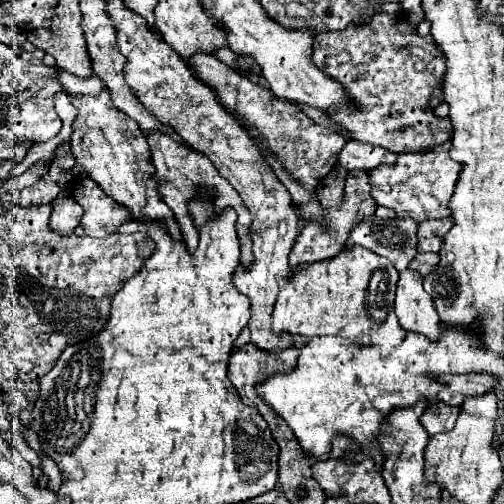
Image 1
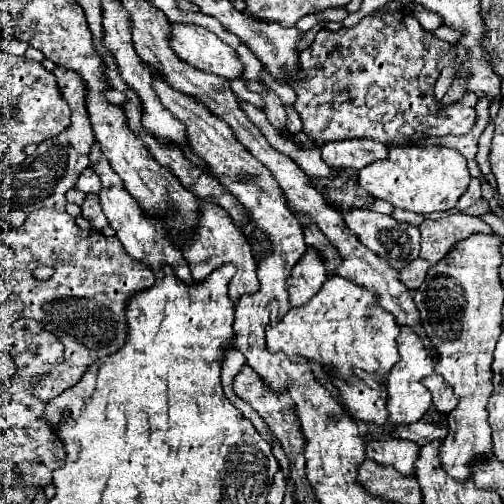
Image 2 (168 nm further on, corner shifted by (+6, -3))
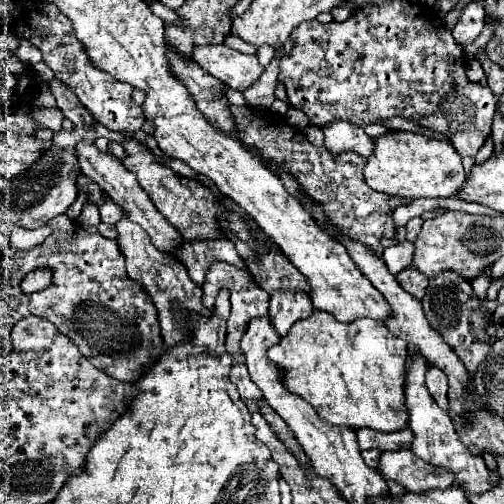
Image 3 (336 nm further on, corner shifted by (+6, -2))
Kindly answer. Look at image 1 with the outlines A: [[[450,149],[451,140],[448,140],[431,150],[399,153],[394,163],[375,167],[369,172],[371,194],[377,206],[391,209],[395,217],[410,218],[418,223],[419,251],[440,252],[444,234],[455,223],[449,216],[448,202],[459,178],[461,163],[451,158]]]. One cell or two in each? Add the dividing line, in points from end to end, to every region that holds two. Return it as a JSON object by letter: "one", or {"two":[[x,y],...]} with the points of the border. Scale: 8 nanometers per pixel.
{"A":{"two":[[448,217],[428,218],[418,224]]}}

